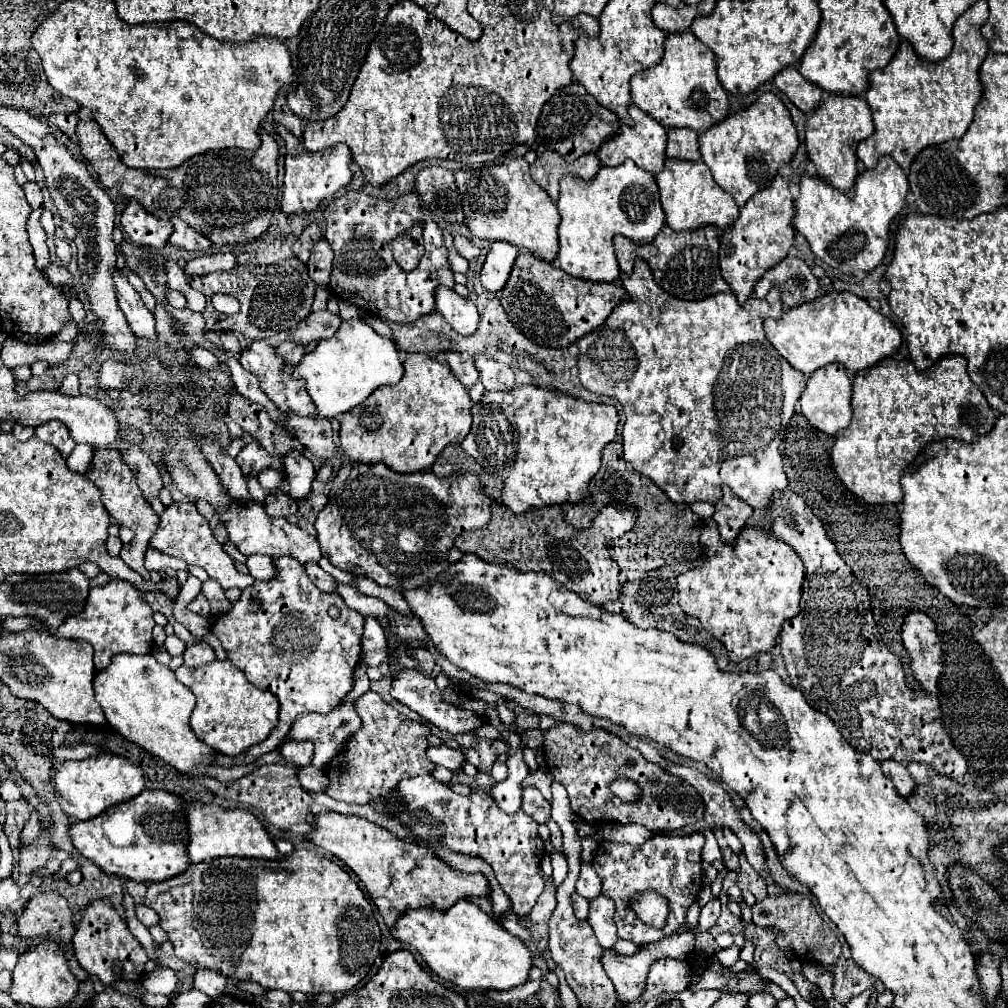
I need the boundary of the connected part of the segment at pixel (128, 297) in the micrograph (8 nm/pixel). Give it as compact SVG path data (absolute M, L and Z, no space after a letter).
M114 271L116 281L116 293L118 293L118 305L124 311L130 329L148 341L156 341L156 329L154 329L154 315L146 309L140 295L134 291L134 287L128 283L126 275L122 277L120 271Z

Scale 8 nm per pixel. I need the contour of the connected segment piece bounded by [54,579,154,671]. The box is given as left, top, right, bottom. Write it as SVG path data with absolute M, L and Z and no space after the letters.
M112 579L104 587L92 587L88 601L84 605L84 611L78 615L66 617L64 623L54 631L54 637L88 641L96 653L96 669L102 671L110 665L114 655L120 655L120 653L148 655L148 653L152 653L152 647L154 647L152 613L154 611L140 597L140 591L134 585L130 585L122 579Z

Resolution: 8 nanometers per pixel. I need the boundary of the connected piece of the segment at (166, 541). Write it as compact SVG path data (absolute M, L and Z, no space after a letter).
M172 501L166 507L166 511L160 515L160 525L152 537L152 547L158 549L160 553L184 559L188 565L198 565L198 567L206 569L208 575L222 585L222 589L230 589L230 587L246 589L250 583L254 583L252 575L244 575L244 573L236 571L234 561L224 553L222 545L216 541L212 529L210 529L208 521L202 519L202 515L198 513L198 509L192 501Z

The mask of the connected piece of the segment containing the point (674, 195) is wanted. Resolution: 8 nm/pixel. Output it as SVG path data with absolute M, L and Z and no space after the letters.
M666 159L664 169L656 173L656 183L660 187L660 203L666 215L666 223L674 231L690 231L700 225L716 225L724 229L738 217L738 205L734 197L716 185L708 165L702 161Z

